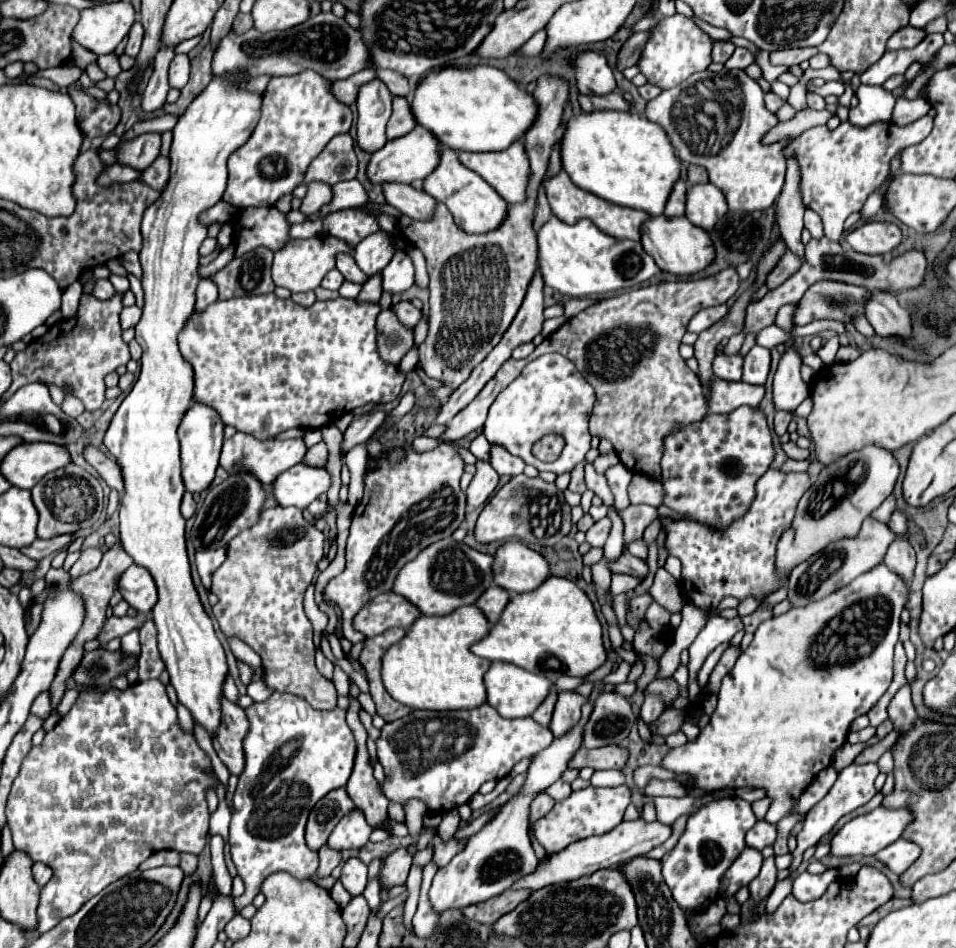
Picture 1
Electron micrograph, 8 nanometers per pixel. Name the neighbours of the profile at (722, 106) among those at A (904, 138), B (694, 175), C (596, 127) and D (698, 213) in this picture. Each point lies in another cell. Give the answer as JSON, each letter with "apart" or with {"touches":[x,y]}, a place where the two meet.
{"A":{"touches":[785,147]},"B":{"touches":[702,167]},"C":{"touches":[668,137]},"D":{"touches":[722,193]}}

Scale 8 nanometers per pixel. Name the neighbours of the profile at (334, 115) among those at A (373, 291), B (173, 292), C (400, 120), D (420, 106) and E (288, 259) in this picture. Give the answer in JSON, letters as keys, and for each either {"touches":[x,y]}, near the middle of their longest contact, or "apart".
{"A":"apart","B":{"touches":[240,146]},"C":"apart","D":"apart","E":"apart"}

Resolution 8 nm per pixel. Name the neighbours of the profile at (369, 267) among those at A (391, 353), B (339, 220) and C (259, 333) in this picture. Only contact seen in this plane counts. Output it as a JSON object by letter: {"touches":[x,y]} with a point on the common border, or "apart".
{"A":"apart","B":{"touches":[366,237]},"C":"apart"}

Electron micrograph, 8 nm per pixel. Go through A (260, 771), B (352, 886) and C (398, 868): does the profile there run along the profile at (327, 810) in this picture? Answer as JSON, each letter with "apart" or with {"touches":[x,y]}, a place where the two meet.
{"A":{"touches":[308,816]},"B":"apart","C":"apart"}

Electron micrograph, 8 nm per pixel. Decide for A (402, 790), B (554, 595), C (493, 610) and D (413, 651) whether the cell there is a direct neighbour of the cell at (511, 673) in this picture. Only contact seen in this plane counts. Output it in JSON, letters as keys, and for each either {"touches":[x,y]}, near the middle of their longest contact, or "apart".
{"A":{"touches":[502,715]},"B":{"touches":[524,669]},"C":"apart","D":{"touches":[484,682]}}

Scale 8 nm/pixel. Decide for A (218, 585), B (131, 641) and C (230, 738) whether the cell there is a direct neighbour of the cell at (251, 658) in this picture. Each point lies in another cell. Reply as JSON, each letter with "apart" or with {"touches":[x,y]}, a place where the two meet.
{"A":{"touches":[248,645]},"B":"apart","C":"apart"}

